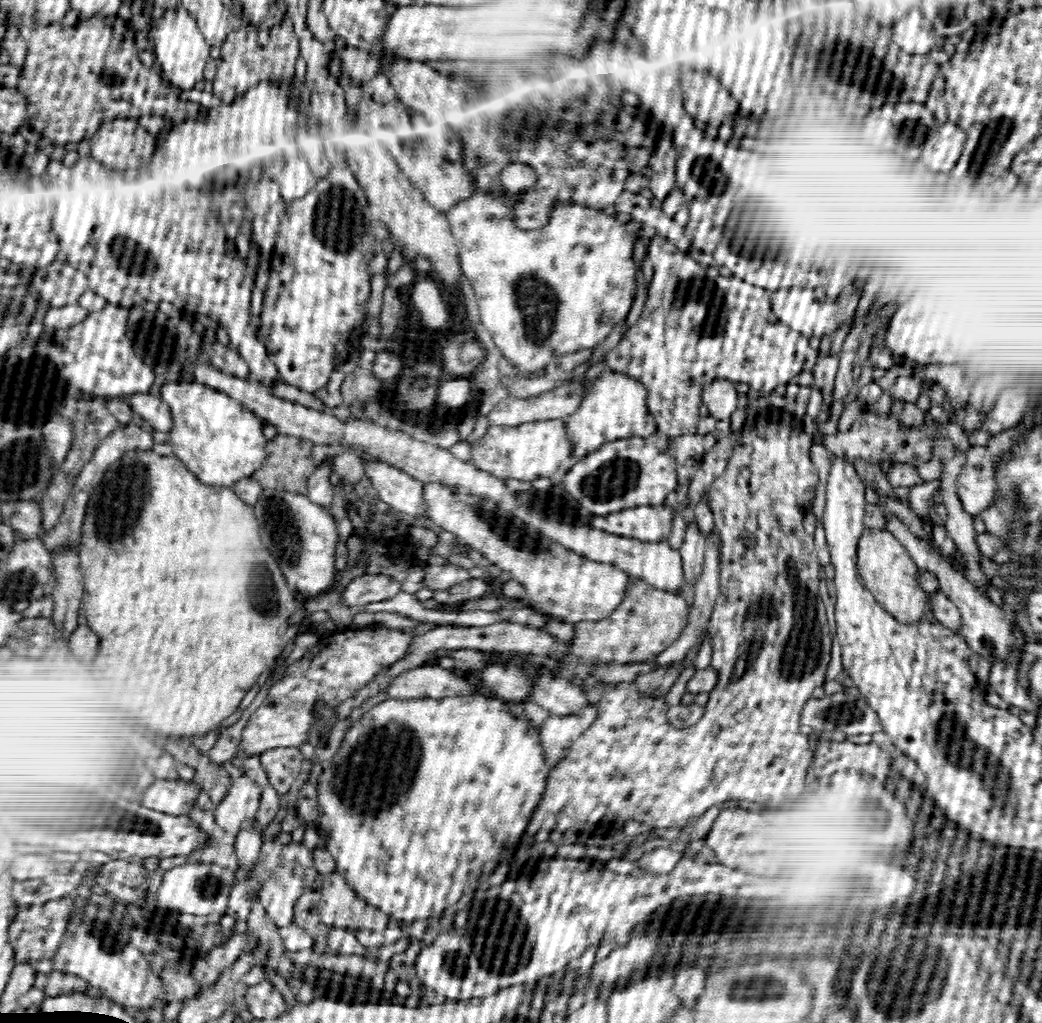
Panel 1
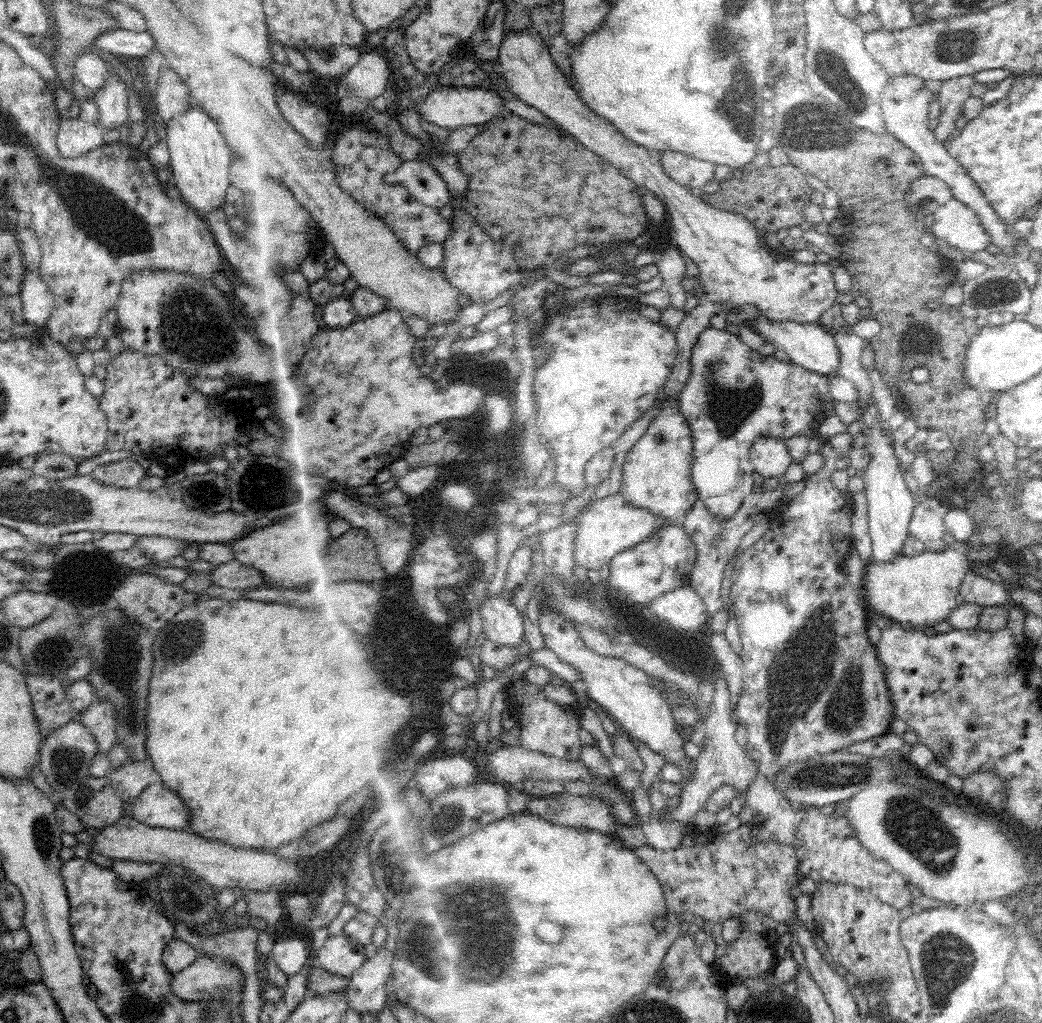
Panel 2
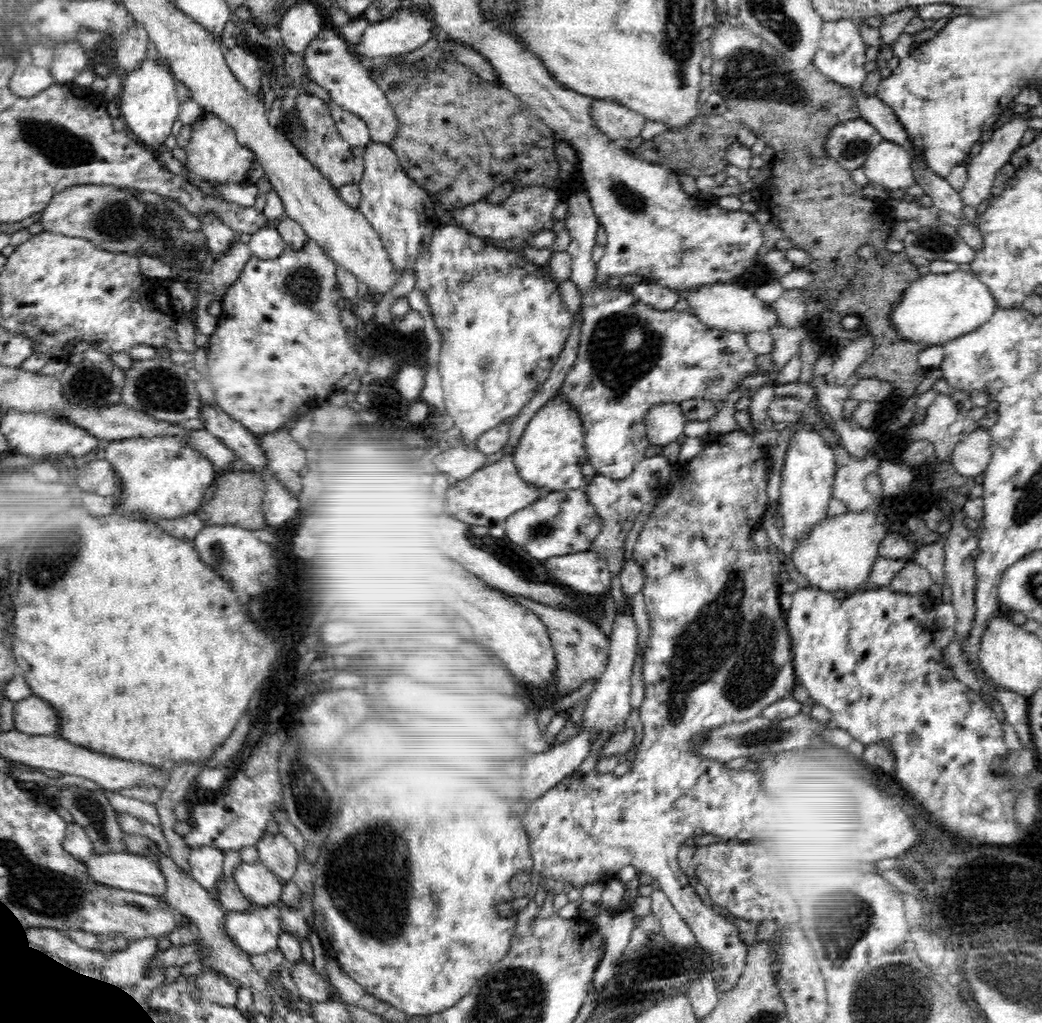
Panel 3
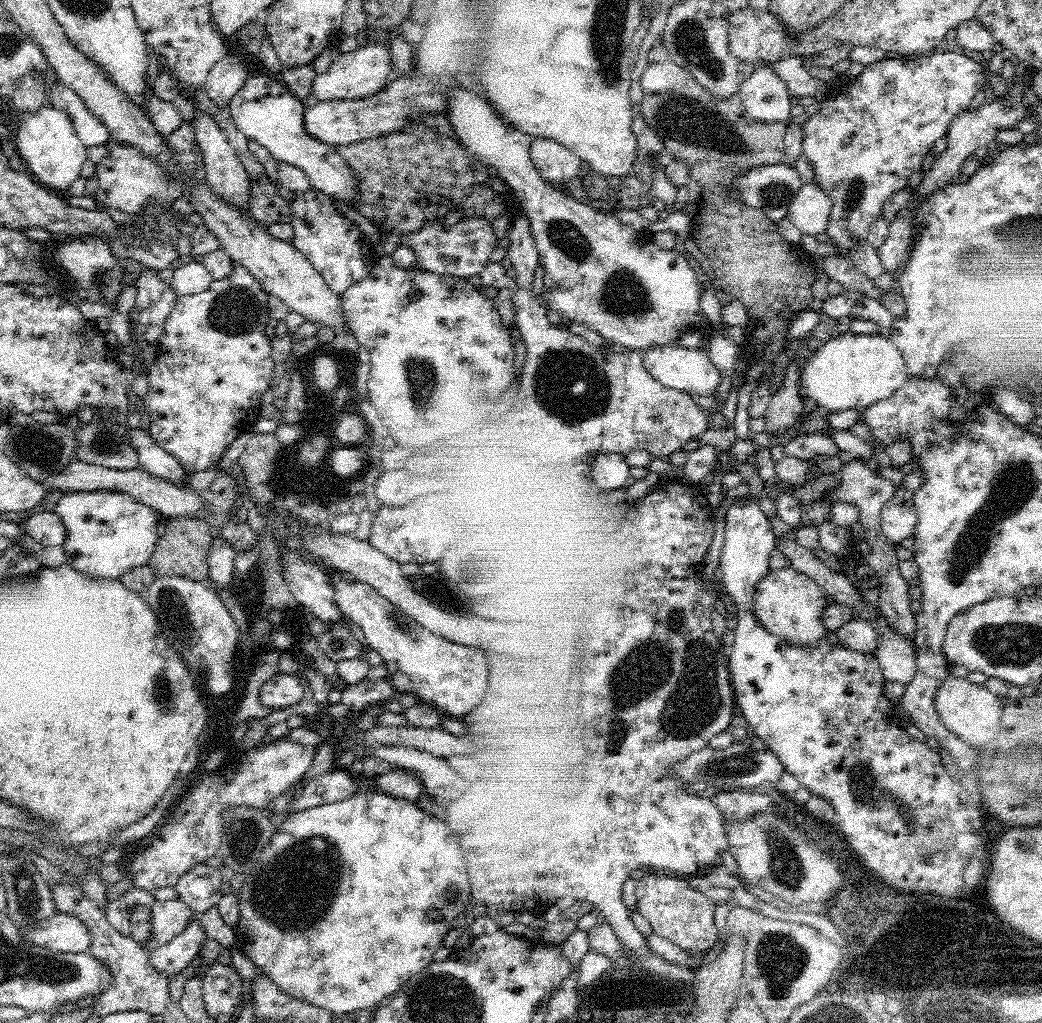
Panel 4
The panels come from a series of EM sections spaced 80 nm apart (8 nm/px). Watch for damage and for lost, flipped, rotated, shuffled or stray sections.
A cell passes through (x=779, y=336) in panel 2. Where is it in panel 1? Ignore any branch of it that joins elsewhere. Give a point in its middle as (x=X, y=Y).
(x=811, y=313)

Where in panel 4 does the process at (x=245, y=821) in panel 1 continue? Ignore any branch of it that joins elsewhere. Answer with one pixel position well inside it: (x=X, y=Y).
(x=169, y=917)

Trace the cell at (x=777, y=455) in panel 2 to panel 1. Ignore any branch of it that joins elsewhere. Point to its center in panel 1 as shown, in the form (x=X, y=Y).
(x=722, y=397)

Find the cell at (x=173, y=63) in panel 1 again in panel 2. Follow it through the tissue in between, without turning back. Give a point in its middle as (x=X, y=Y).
(x=199, y=160)

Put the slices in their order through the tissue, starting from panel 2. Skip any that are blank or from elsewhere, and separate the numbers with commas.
2, 3, 4, 1

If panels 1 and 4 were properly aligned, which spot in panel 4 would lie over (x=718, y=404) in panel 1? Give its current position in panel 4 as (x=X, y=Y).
(x=604, y=480)

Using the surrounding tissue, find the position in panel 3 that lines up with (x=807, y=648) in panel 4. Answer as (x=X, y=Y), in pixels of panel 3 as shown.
(x=863, y=602)

